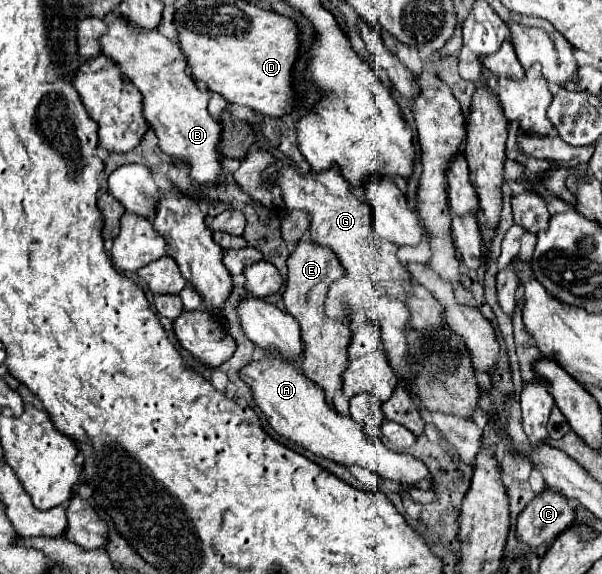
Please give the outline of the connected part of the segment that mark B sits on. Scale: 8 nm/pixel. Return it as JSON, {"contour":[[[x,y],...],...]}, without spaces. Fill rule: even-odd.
{"contour":[[[122,17],[108,23],[108,33],[100,43],[104,55],[116,61],[120,71],[144,95],[144,115],[158,135],[160,149],[174,159],[186,161],[192,181],[218,187],[222,183],[222,153],[218,151],[222,127],[208,113],[208,93],[186,71],[186,55],[158,31],[138,33]]]}

